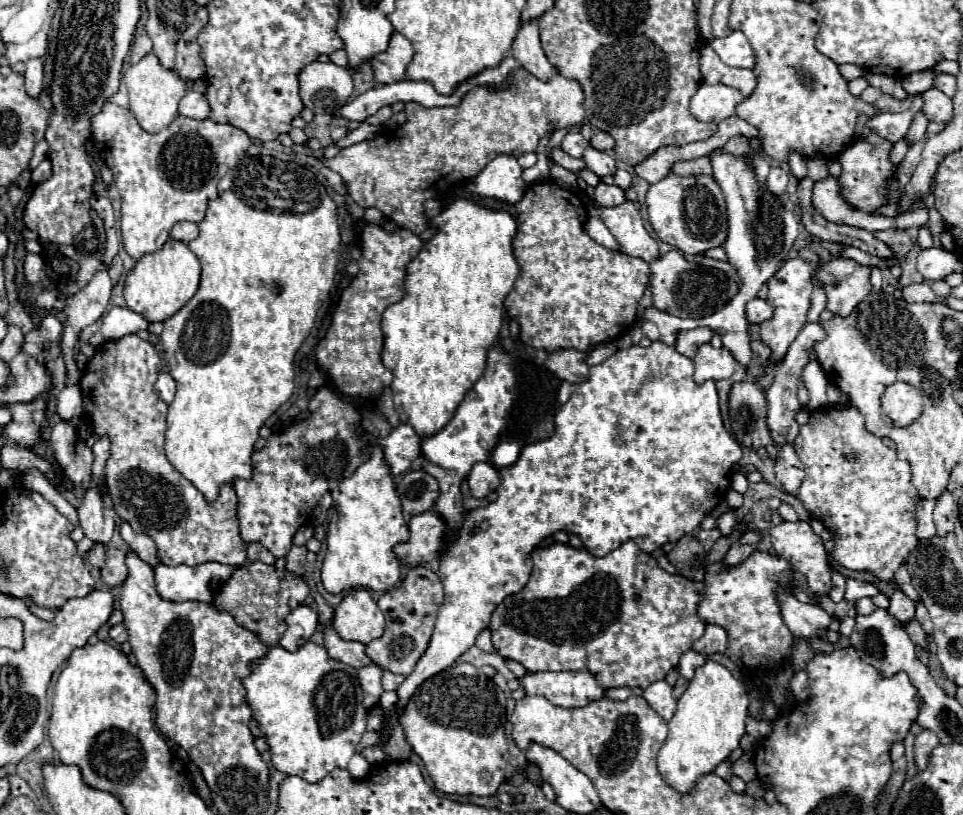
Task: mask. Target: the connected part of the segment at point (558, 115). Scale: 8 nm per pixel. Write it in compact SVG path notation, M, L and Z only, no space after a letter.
M524 68L516 70L516 78L512 78L512 86L508 90L498 90L492 94L492 90L472 90L460 106L452 108L424 108L416 102L406 104L406 116L408 121L402 130L388 130L378 134L372 140L352 144L344 150L340 150L334 158L318 158L324 166L338 172L348 188L350 198L366 208L378 208L388 220L396 222L400 228L406 228L414 234L422 234L428 228L424 214L424 200L430 196L436 196L436 186L454 180L472 180L476 178L488 162L496 154L516 154L522 156L526 152L534 152L538 146L538 140L548 130L576 126L584 120L584 92L578 80L564 78L562 74L556 74L552 82L540 82L538 78L532 78Z

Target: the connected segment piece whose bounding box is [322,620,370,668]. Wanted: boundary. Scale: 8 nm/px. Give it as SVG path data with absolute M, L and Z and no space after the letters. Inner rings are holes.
M332 620L324 626L324 648L328 650L328 654L344 664L350 664L354 668L362 668L366 664L370 664L370 658L364 654L364 644L358 642L346 642L338 636L338 632L332 626Z

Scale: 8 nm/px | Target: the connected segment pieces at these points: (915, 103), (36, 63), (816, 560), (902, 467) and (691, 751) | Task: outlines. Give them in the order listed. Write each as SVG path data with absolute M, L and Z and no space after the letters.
M916 96L912 100L912 106L906 112L902 112L902 114L880 114L880 116L874 116L872 120L866 122L866 128L878 132L882 138L886 138L890 142L898 142L900 138L906 136L906 132L910 128L910 122L912 122L914 114L920 108L922 108L922 96Z
M32 58L26 62L26 90L28 94L32 94L34 98L38 98L40 90L42 90L42 78L44 78L44 68L42 68L42 60L40 58Z
M802 520L780 522L780 524L770 528L770 538L772 538L776 554L786 558L788 562L792 562L792 568L808 578L808 586L816 596L824 596L824 594L830 592L832 570L830 570L830 564L828 564L828 554L826 554L826 548L824 548L824 540L818 534L814 534L814 530L810 528L808 522L802 522Z
M822 406L810 412L808 424L800 428L794 440L794 450L806 466L806 476L798 488L798 498L804 508L814 514L834 534L834 560L850 570L868 570L880 580L890 582L912 548L916 548L916 504L920 496L910 484L908 462L898 460L896 452L884 446L882 438L866 430L864 416L854 406Z
M706 660L704 666L696 668L694 678L678 700L676 714L668 722L668 738L656 758L658 770L672 788L678 792L692 790L698 776L712 772L730 756L740 738L746 734L748 702L750 698L742 680L734 678L726 666Z

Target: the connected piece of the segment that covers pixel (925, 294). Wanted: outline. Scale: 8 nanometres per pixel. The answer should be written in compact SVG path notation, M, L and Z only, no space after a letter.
M926 282L910 284L902 290L902 294L904 294L906 302L936 302L938 300L936 294L932 292L932 288Z

